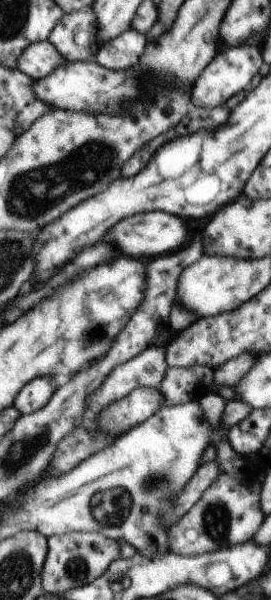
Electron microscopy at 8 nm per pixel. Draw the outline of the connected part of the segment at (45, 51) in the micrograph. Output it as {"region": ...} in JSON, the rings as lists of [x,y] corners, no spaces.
{"region":[[[41,41],[25,48],[21,58],[17,60],[17,69],[33,79],[42,79],[65,62],[61,52],[51,42]]]}

